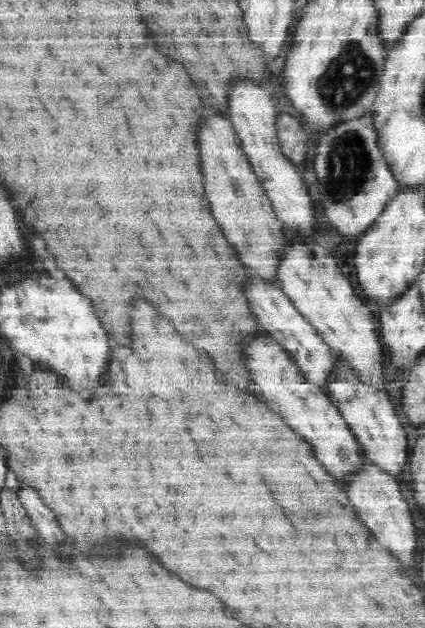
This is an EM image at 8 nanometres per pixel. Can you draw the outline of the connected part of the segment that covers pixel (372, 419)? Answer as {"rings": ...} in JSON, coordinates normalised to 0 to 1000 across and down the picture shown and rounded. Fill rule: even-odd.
{"rings":[[[807,573],[798,575],[798,586],[791,591],[786,605],[765,619],[769,627],[842,696],[864,734],[915,756],[934,760],[962,734],[962,702],[922,635],[889,616],[861,615],[845,608]]]}

